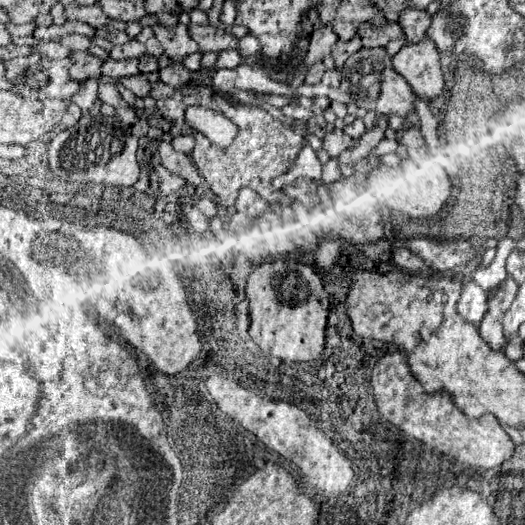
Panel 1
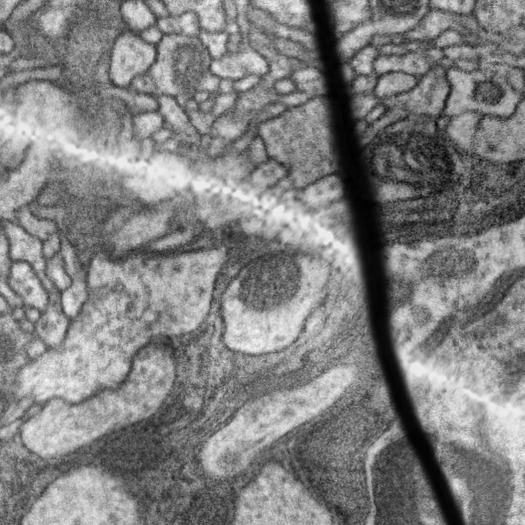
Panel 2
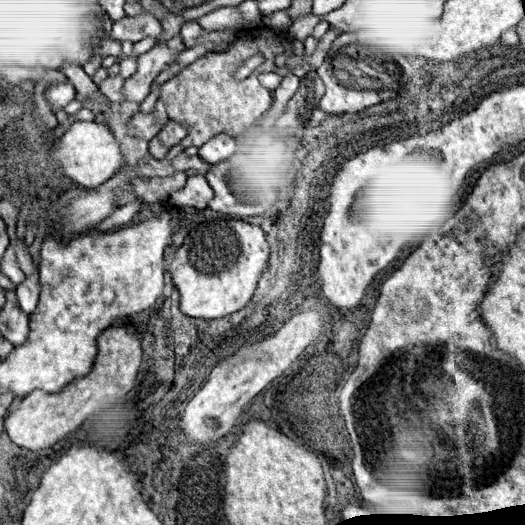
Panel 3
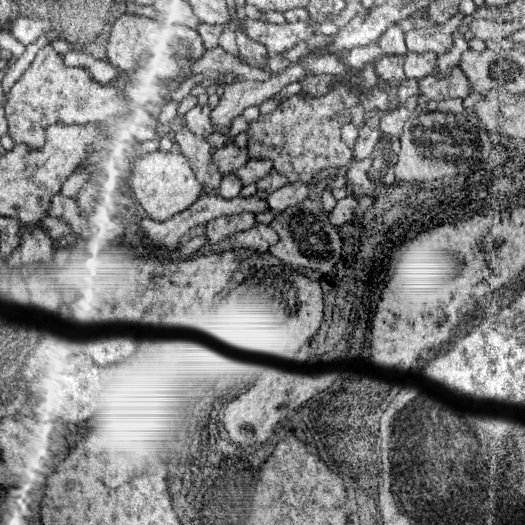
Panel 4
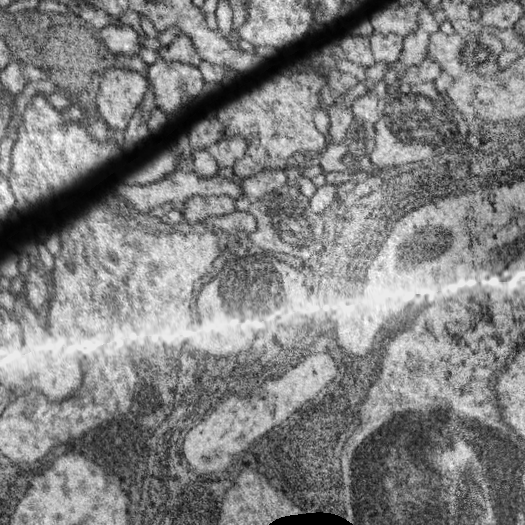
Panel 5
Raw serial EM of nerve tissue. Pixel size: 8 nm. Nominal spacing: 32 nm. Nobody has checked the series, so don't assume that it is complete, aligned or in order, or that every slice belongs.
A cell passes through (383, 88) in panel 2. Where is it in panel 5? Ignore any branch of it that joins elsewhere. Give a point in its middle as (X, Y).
(385, 48)

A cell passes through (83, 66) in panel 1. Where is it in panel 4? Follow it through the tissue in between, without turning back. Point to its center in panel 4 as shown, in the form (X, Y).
(454, 86)

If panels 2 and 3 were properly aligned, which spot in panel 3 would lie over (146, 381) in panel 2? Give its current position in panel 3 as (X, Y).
(115, 361)

